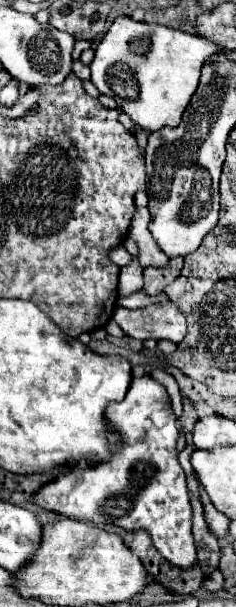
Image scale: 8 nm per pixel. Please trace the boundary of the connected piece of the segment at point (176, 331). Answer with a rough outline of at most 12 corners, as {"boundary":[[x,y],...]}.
{"boundary":[[172,304],[116,308],[114,320],[136,340],[182,342],[186,320]]}

